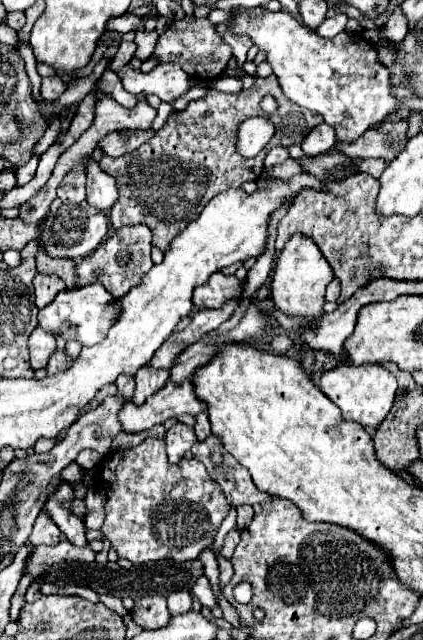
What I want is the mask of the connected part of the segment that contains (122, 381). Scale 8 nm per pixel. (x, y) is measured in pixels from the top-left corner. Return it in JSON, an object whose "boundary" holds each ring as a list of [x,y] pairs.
{"boundary":[[[128,374],[118,376],[116,386],[118,386],[118,394],[122,394],[124,398],[130,400],[130,396],[132,396],[132,392],[134,392],[134,376],[128,376]]]}

